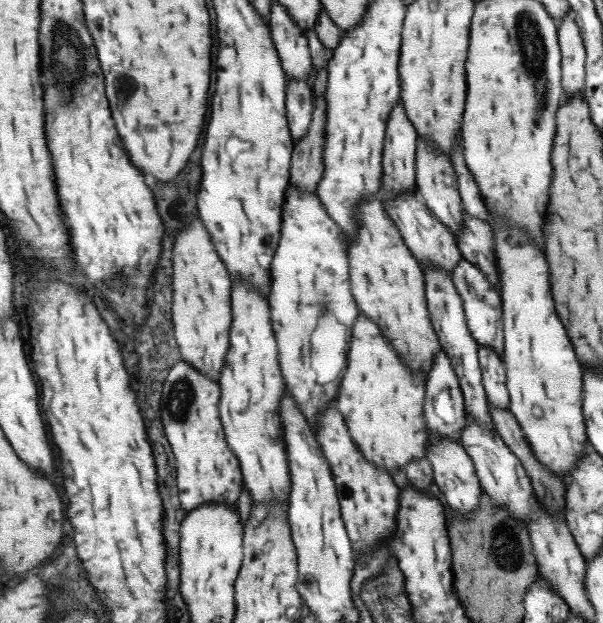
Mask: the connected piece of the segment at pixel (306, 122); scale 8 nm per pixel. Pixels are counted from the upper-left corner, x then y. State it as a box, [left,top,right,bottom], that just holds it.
[287,79,315,144]

